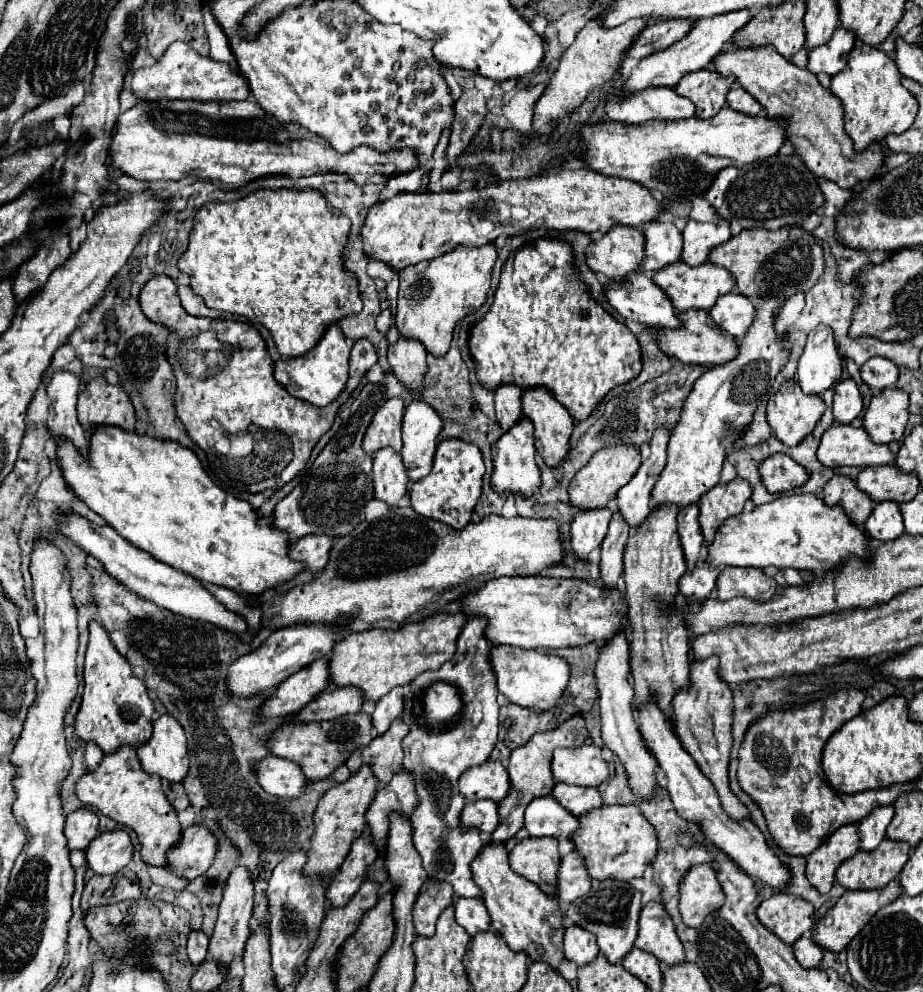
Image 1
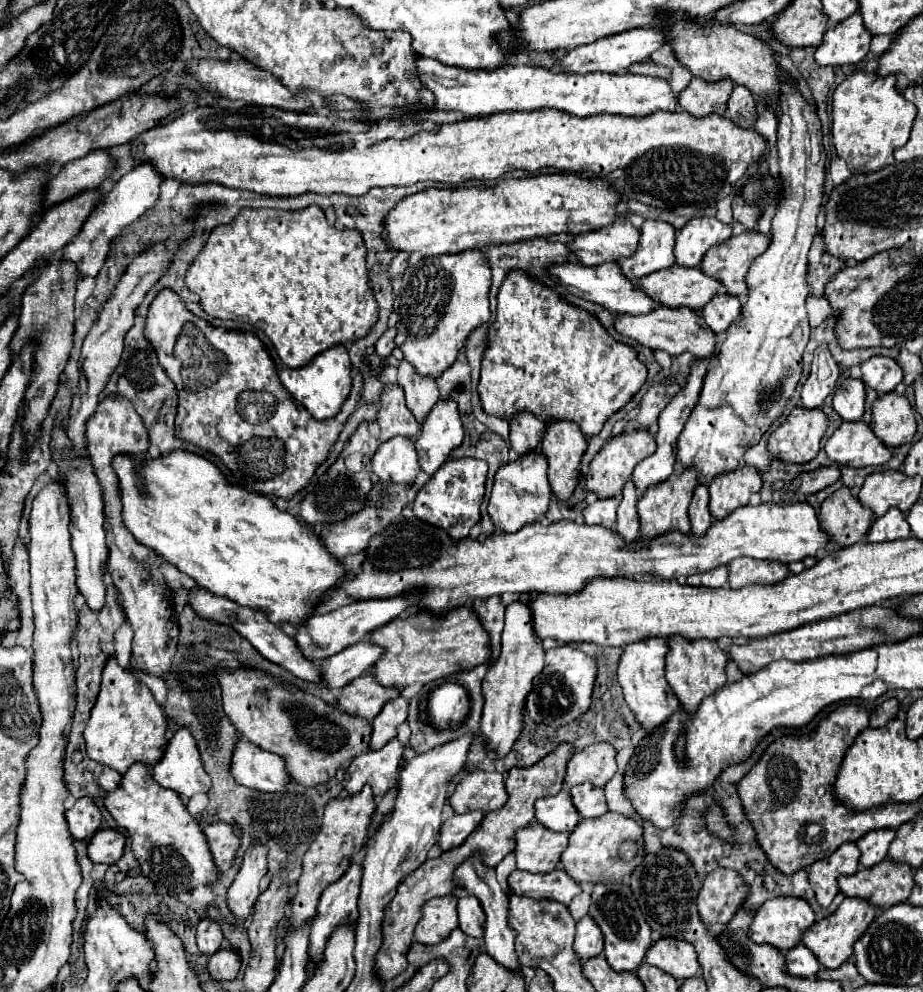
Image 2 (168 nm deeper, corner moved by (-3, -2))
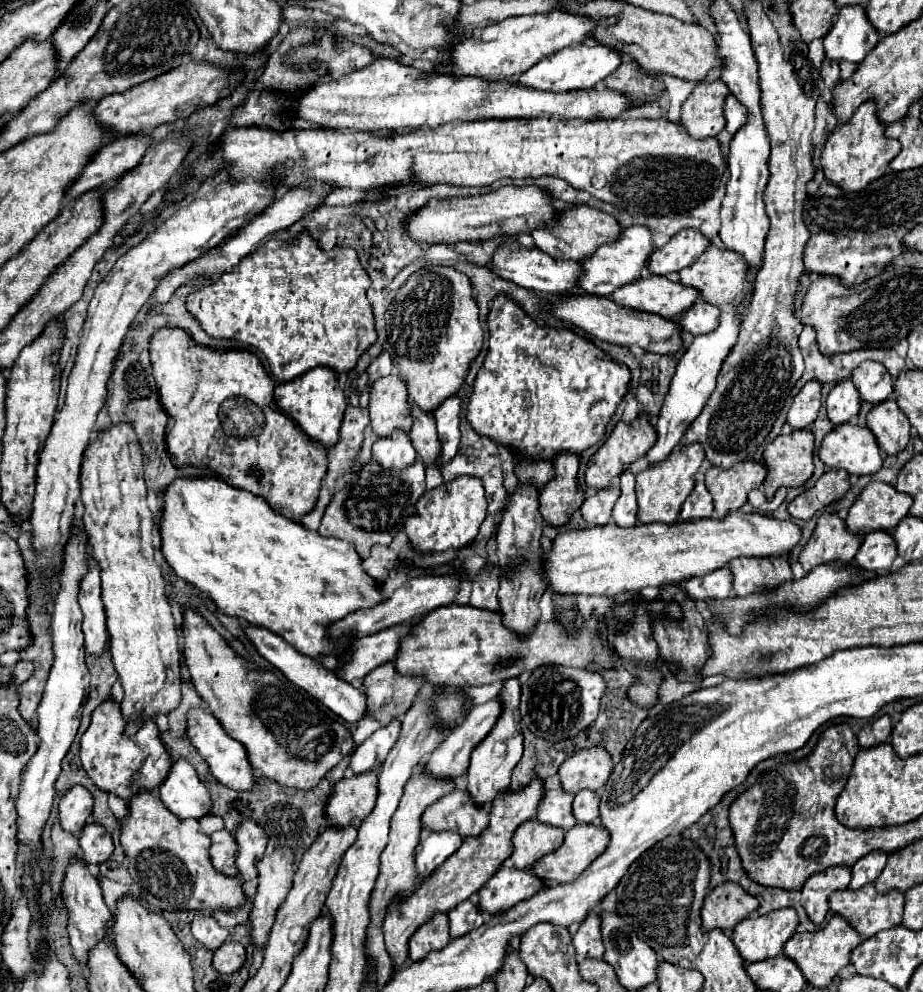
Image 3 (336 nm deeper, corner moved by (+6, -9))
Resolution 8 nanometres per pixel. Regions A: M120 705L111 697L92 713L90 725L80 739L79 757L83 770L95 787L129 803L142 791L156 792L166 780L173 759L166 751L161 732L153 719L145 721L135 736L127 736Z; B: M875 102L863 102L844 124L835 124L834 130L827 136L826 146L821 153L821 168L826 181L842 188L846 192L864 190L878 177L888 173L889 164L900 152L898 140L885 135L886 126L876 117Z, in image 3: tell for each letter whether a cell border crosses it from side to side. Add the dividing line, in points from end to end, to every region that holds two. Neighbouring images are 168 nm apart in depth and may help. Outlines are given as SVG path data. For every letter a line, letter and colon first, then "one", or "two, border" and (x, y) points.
A: one
B: one

